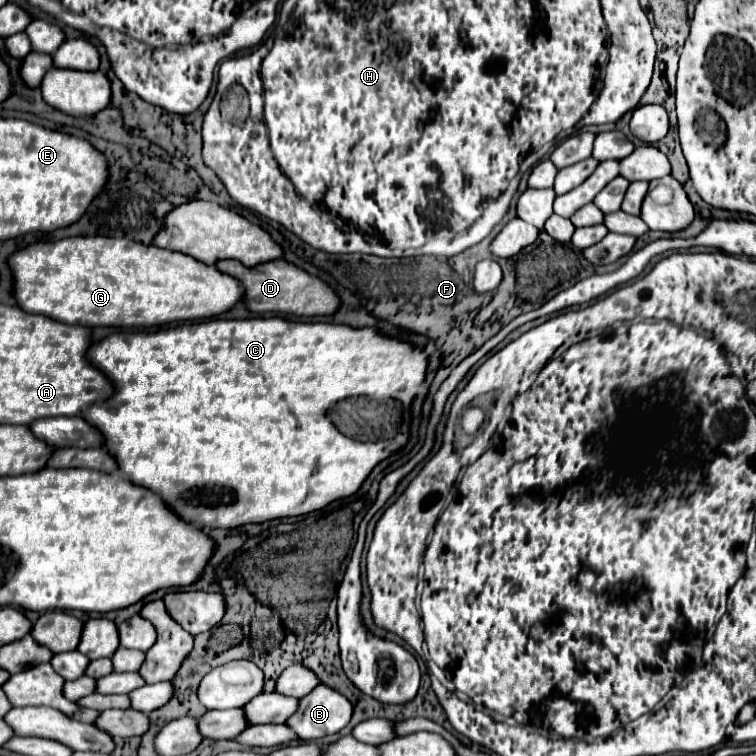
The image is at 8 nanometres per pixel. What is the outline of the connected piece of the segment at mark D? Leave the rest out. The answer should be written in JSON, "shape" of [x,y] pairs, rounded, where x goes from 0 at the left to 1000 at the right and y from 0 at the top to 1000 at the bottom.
{"shape":[[[366,343],[343,348],[337,353],[321,353],[316,345],[287,345],[284,353],[292,361],[311,366],[321,380],[321,401],[335,414],[377,414],[390,419],[419,419],[438,417],[448,406],[446,390],[419,366],[393,356],[390,351]]]}

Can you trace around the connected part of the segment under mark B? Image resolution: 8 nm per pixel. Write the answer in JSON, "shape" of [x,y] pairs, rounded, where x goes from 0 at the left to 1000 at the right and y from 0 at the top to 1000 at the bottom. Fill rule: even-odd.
{"shape":[[[419,906],[398,922],[393,940],[377,954],[382,964],[401,980],[425,978],[451,967],[464,951],[464,930],[438,909]]]}

